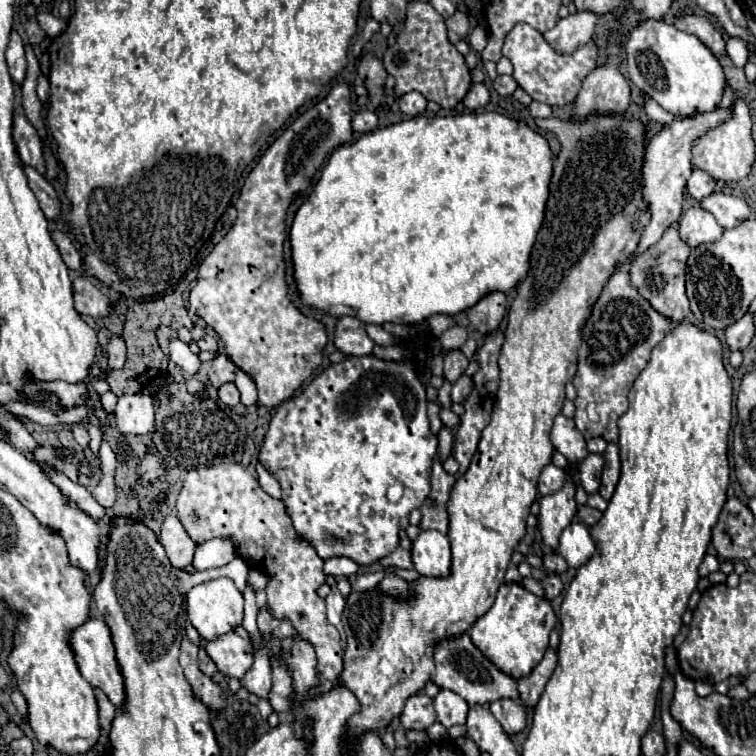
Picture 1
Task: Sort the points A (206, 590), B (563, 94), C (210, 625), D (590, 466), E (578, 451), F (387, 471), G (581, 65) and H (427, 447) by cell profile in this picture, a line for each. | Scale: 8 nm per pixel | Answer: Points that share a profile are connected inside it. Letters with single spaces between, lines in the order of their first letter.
A C
B G
D
E
F H

